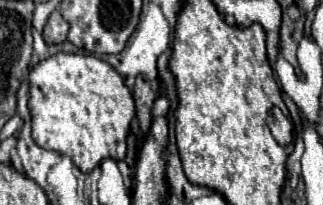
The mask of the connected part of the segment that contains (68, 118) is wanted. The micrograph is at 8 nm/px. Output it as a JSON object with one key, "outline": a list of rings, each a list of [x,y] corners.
{"outline":[[[56,54],[40,62],[30,72],[30,112],[32,112],[32,138],[40,148],[54,150],[62,156],[72,158],[72,162],[84,172],[92,172],[102,160],[124,160],[126,158],[126,136],[136,118],[136,106],[132,90],[124,84],[124,78],[104,60],[96,56],[82,54]]]}

